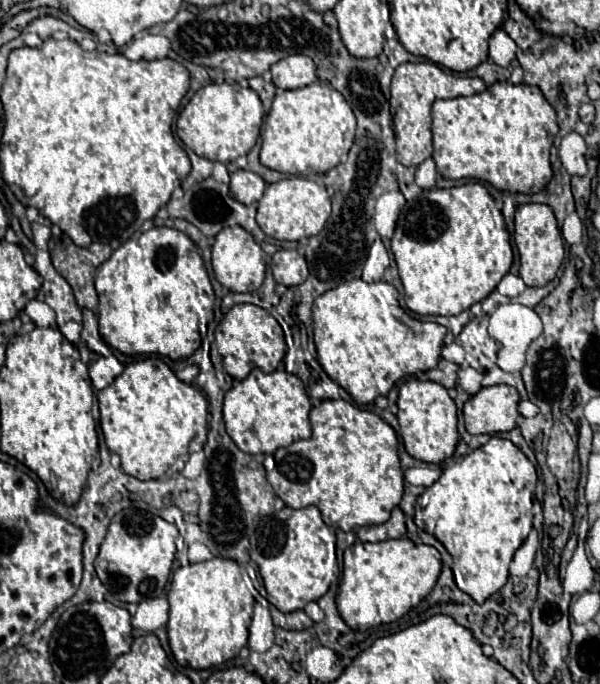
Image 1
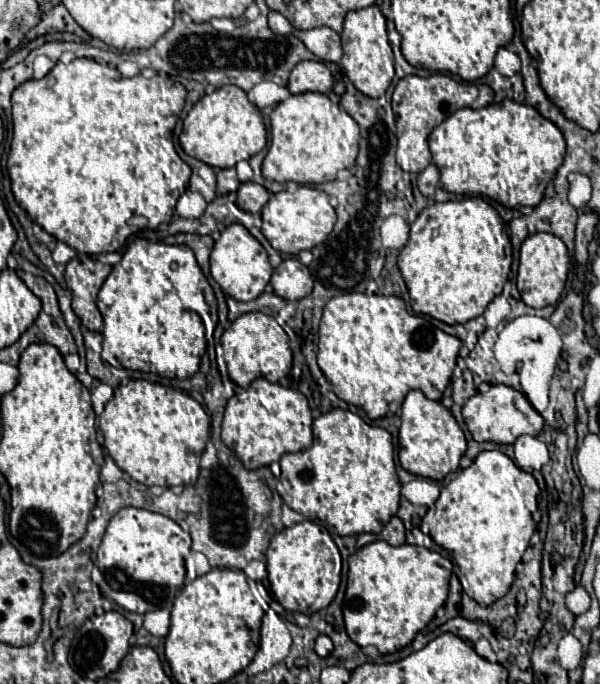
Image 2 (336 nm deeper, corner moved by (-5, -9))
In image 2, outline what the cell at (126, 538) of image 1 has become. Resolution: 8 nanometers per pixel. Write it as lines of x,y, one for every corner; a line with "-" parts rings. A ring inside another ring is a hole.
126,507
120,509
112,519
110,525
102,537
100,549
104,561
100,561
100,571
104,575
102,581
102,593
110,599
116,601
122,609
130,613
148,613
154,609
170,609
174,603
174,597
178,589
182,589
186,577
184,555
188,555
191,549
192,539
176,521
170,517
164,517
154,511
146,509
136,509
136,507

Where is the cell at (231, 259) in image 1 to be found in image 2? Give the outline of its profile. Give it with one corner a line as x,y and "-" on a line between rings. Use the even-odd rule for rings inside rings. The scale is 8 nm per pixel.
234,223
226,227
214,243
210,255
210,273
214,281
222,287
222,291
234,297
236,301
252,301
268,285
272,277
272,265
268,263
266,249
248,233
248,229
240,223

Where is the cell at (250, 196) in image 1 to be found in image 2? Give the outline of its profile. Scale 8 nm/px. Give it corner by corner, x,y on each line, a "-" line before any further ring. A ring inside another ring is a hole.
240,183
236,205
248,213
260,213
260,209
268,201
268,191
258,183

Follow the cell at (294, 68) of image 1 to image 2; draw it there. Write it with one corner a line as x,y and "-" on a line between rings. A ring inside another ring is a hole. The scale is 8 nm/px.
300,61
288,81
288,89
292,93
306,93
306,91
318,91
328,93
334,85
332,71
322,61

